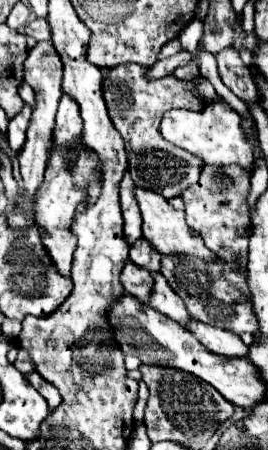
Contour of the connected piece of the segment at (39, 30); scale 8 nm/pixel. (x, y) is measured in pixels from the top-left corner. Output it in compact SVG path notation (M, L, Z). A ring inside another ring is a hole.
M31 19L25 27L25 33L31 35L35 41L49 41L51 39L51 29L47 19Z

